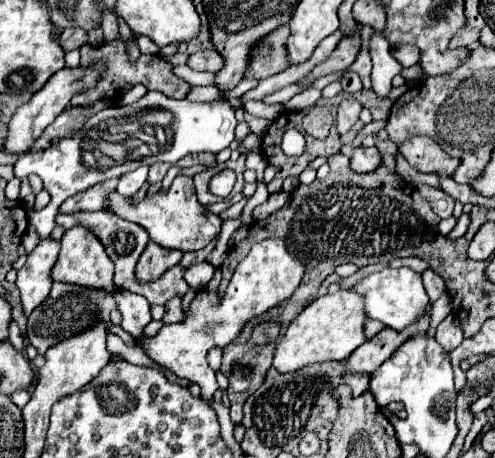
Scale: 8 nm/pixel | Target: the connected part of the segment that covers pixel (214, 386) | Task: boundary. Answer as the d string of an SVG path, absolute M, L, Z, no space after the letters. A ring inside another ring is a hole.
M269 238L269 240L255 244L251 252L247 254L247 258L237 266L229 282L229 288L225 296L221 298L221 304L219 304L219 296L215 290L197 292L195 300L191 302L191 310L185 316L185 322L163 326L155 338L145 338L145 346L143 346L145 352L149 354L149 358L167 366L177 376L199 384L201 398L207 404L211 404L215 390L219 390L219 384L217 384L213 368L207 364L207 358L205 358L209 348L213 346L225 348L229 342L237 338L243 324L267 312L269 308L277 306L279 302L287 300L299 286L303 278L303 268L305 266L287 252L283 240Z

